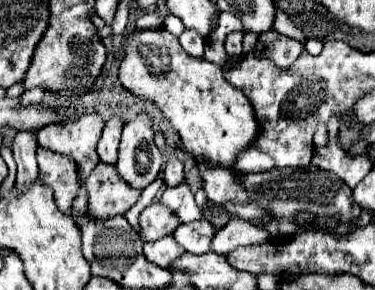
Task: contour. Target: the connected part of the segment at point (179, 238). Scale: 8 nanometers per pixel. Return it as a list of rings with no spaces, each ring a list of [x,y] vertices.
[[[205,219],[191,221],[191,223],[181,223],[179,229],[175,229],[175,233],[173,233],[175,241],[187,253],[193,253],[193,255],[207,253],[211,249],[213,235],[215,235],[215,227]]]

